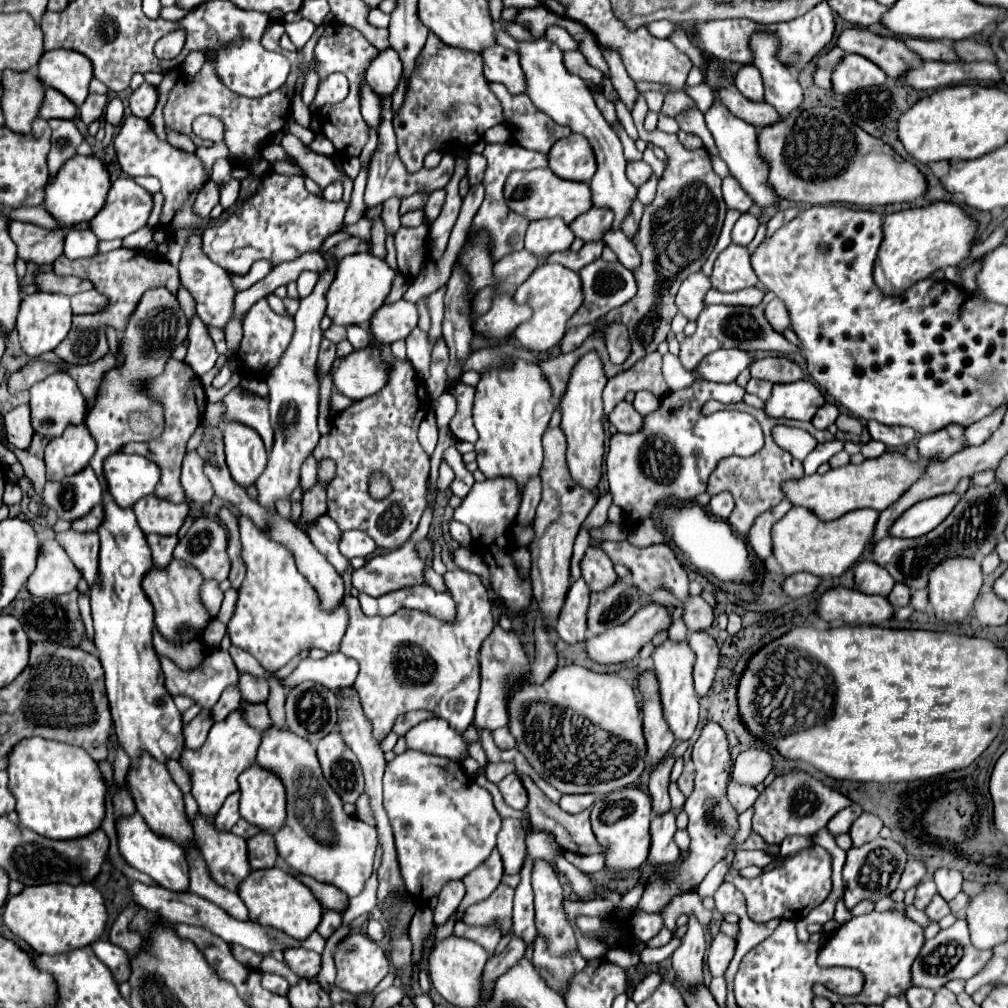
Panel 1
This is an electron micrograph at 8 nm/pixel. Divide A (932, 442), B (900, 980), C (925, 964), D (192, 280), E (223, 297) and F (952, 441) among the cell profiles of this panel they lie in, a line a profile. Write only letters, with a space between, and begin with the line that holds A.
A F
B
C
D E

